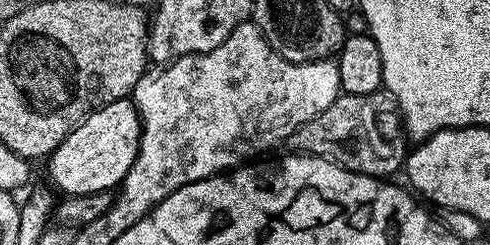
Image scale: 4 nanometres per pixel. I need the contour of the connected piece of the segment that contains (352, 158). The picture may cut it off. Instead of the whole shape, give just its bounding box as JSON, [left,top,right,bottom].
[288,91,408,177]

